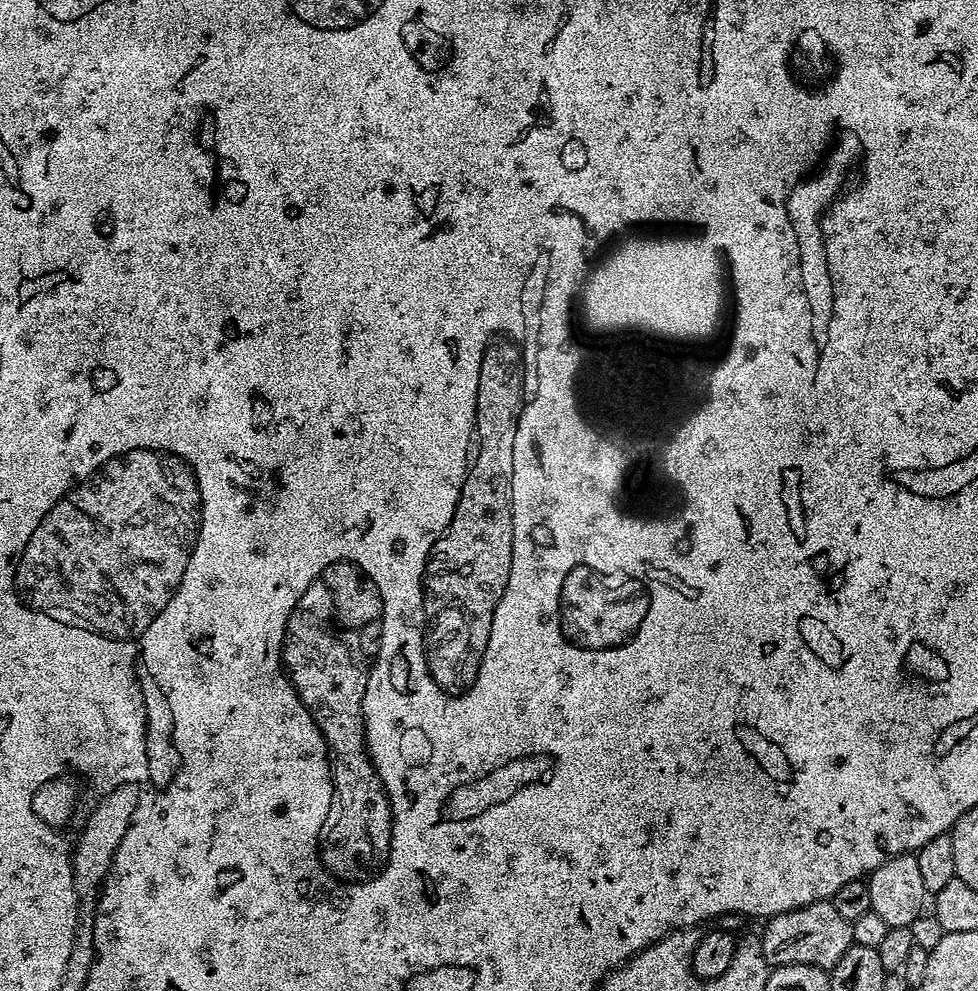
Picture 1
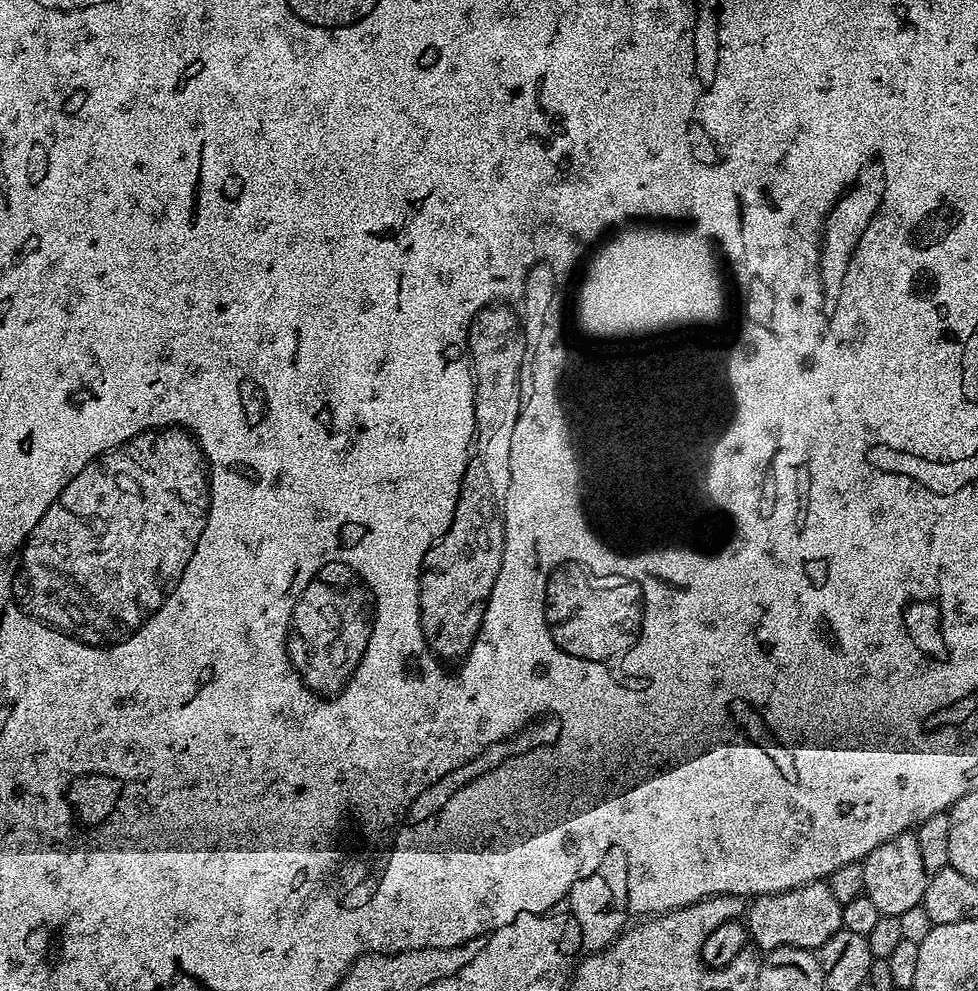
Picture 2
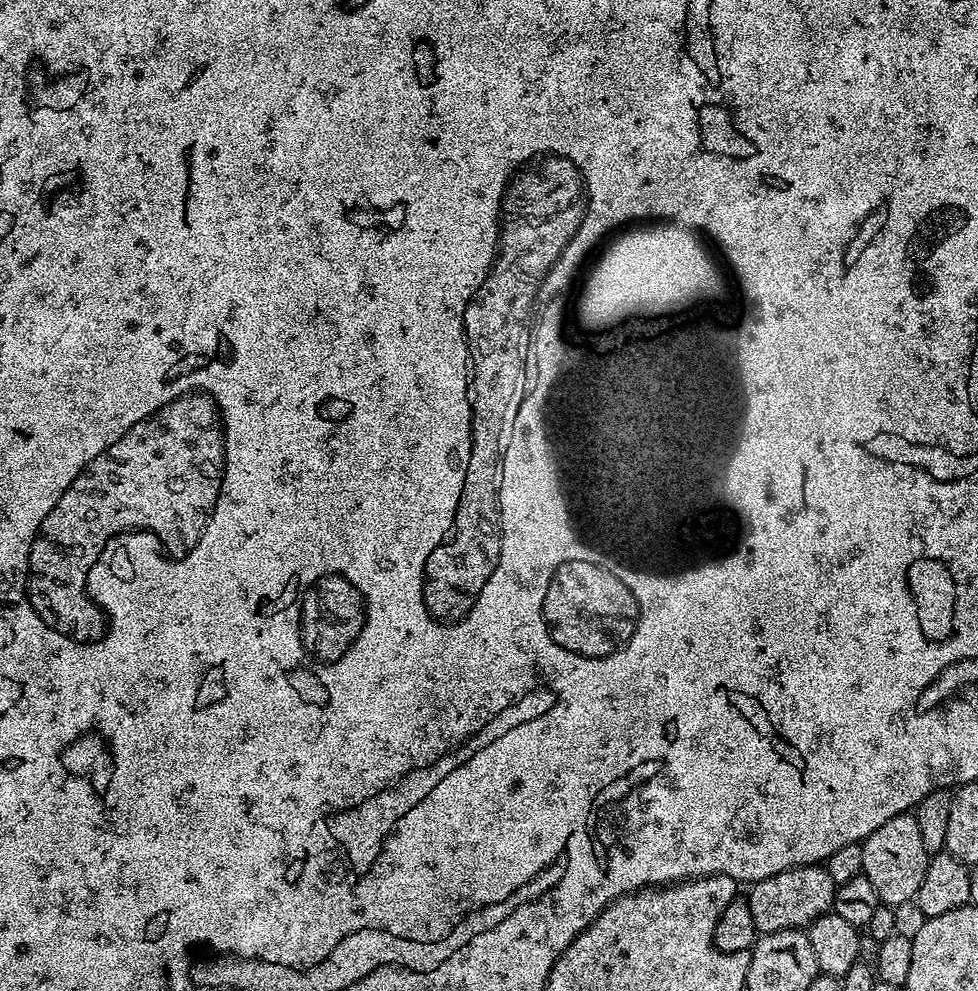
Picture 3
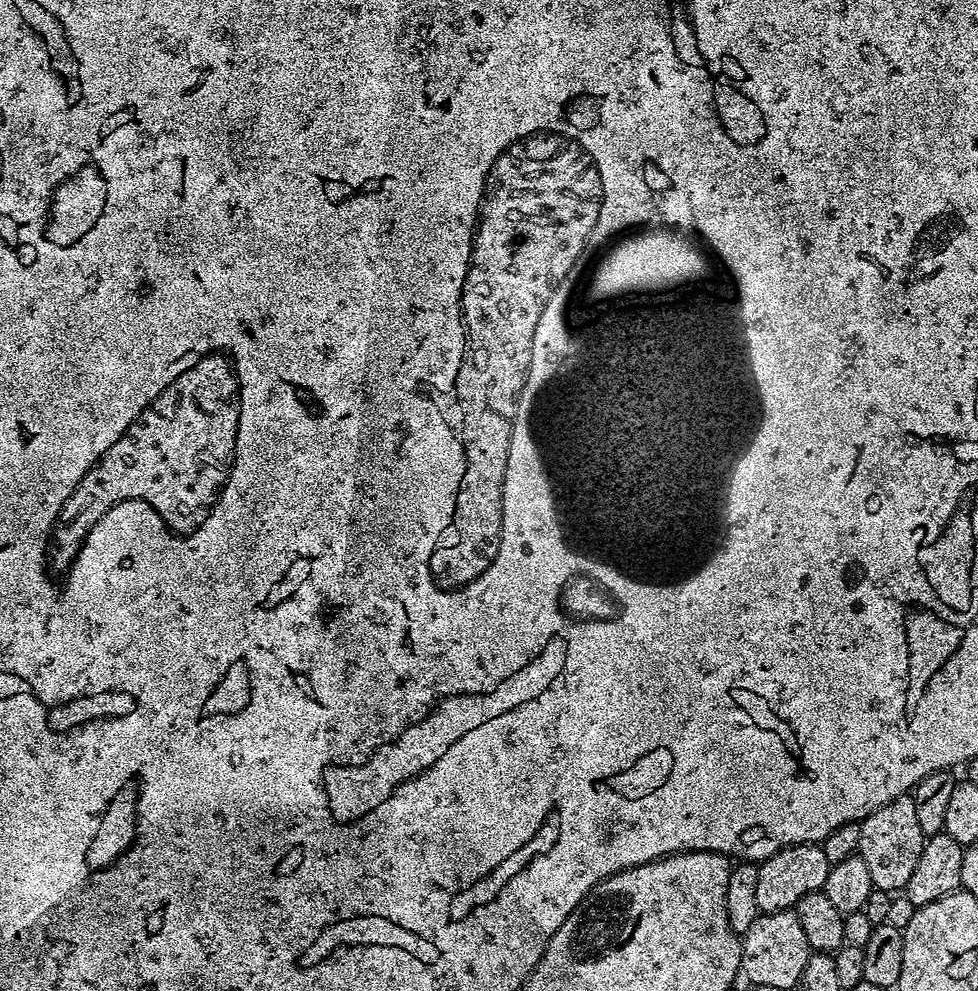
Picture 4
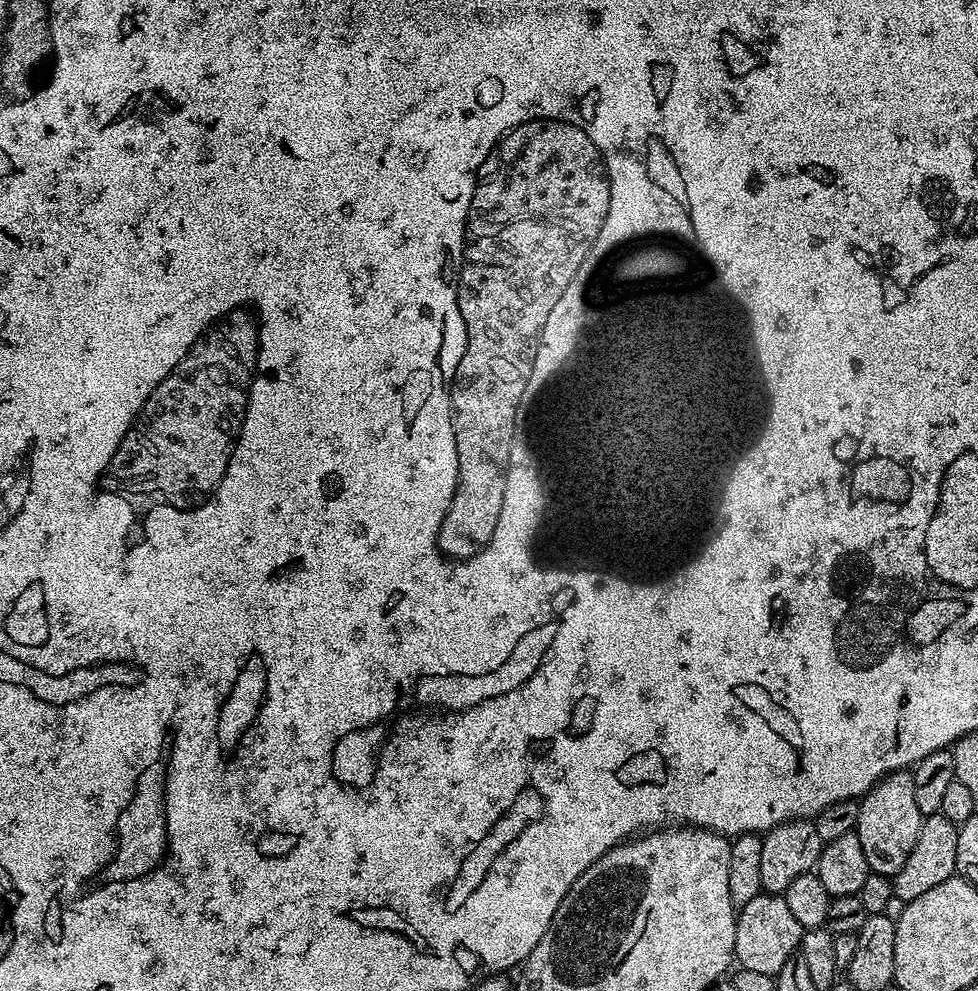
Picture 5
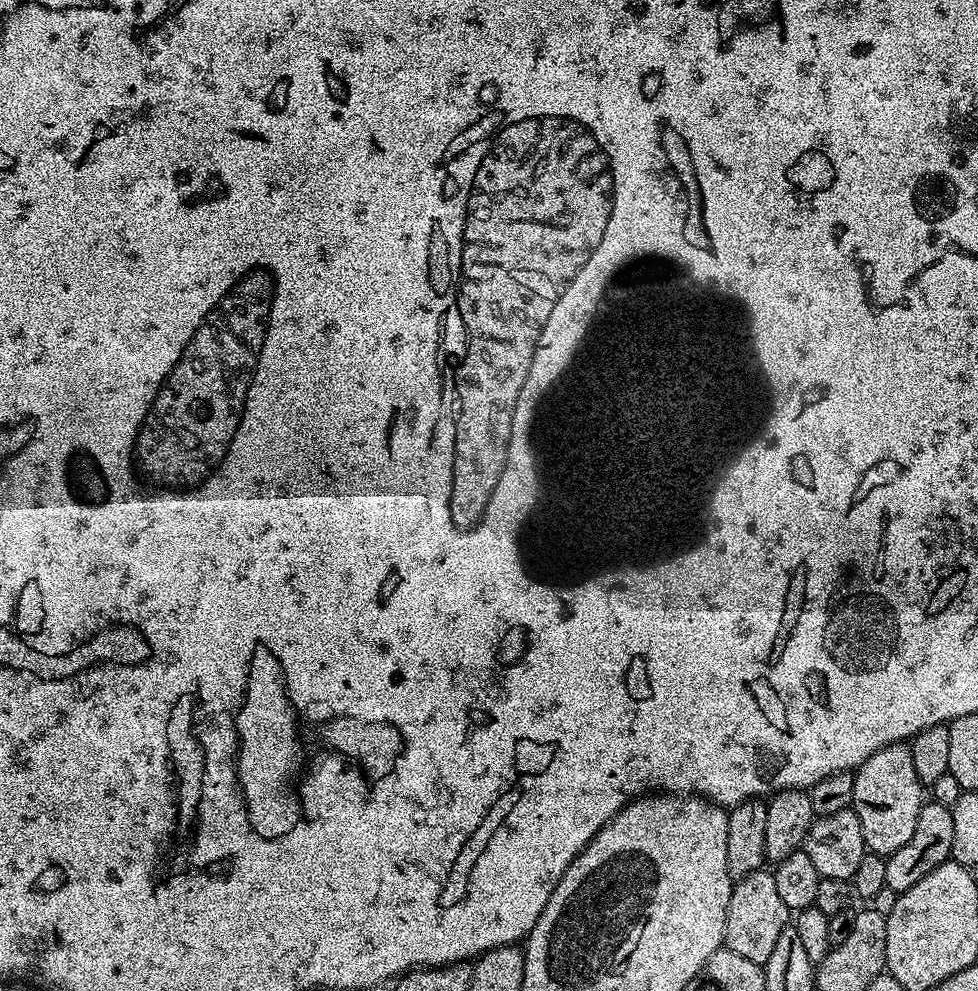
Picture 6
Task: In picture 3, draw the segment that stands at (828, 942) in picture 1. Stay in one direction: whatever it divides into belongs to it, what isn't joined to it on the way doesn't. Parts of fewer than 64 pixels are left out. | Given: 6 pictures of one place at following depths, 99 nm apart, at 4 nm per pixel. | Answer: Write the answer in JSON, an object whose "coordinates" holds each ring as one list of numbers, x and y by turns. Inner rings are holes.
{"coordinates":[[818,864,782,870,782,874,774,874,751,885,747,889,746,899,750,906,750,914,754,917,757,933,791,928,807,929,808,925,813,924,823,912,831,909,832,902,836,899,837,887,830,878,827,867]]}

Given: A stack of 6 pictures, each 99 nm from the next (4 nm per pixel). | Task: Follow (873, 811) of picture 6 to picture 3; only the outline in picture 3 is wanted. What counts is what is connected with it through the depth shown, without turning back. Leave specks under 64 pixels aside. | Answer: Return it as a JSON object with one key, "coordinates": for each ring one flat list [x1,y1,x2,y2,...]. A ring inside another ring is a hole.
{"coordinates":[[905,814,890,818,874,834,870,834,860,844,862,850,862,874,874,886,880,903,895,906,902,902,915,900,926,870,930,853,922,842,922,830,918,830,915,815]]}

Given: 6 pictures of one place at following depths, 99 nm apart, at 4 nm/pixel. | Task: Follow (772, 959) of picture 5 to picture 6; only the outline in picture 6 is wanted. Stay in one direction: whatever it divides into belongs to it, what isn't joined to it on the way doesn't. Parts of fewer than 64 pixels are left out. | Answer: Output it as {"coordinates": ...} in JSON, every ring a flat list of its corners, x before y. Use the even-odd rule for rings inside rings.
{"coordinates":[[761,870,751,872,749,876,739,877,733,883,730,894,730,906,726,910,726,934,724,947,735,950,738,954,750,958,750,962,763,965,774,950,774,942,778,942,778,934,789,927,790,910,786,902,778,894,778,886,774,886,772,872]]}

